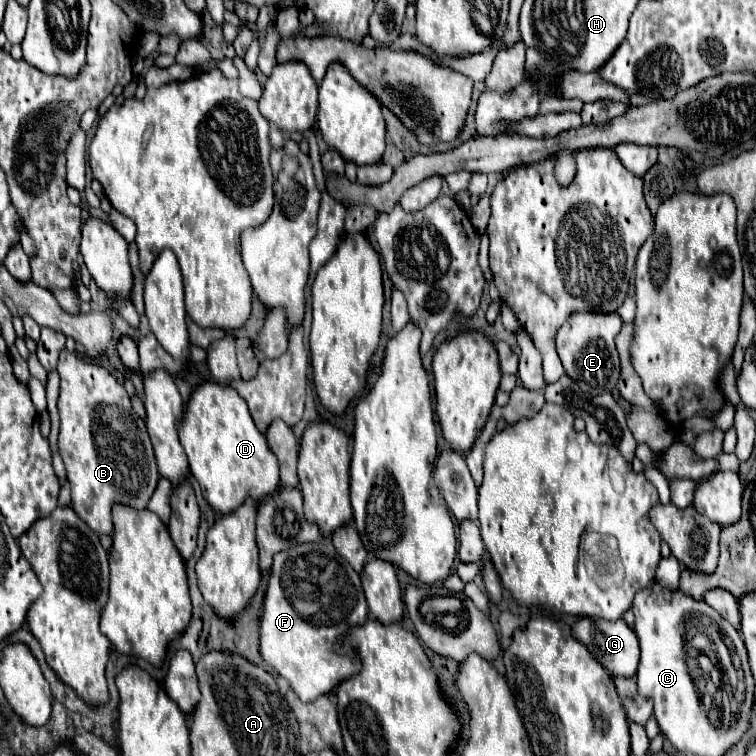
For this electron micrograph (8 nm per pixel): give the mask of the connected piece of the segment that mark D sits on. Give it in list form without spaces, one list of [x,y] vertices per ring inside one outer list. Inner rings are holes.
[[[216,381],[198,385],[184,407],[180,423],[180,443],[186,451],[190,473],[200,483],[204,499],[220,513],[236,511],[248,497],[262,501],[280,487],[278,463],[266,435],[260,433],[248,413],[240,393]]]

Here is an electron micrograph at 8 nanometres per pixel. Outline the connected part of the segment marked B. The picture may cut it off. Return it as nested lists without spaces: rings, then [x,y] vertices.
[[[64,349],[58,359],[58,375],[60,375],[60,397],[58,397],[58,413],[60,413],[60,435],[58,449],[62,461],[66,465],[68,483],[72,491],[72,509],[92,531],[98,535],[112,535],[112,505],[122,503],[132,509],[146,509],[156,483],[158,483],[158,467],[152,451],[152,443],[146,431],[146,423],[132,411],[128,393],[124,385],[116,381],[116,377],[106,369],[88,359],[78,357]]]

